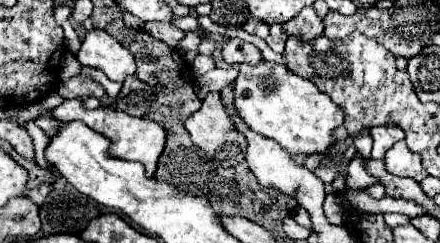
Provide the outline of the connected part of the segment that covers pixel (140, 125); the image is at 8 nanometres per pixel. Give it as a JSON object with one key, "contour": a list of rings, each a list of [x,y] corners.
{"contour":[[[80,98],[64,100],[60,106],[56,106],[52,110],[52,116],[60,122],[82,120],[86,126],[100,132],[102,136],[106,136],[112,142],[112,156],[142,162],[146,166],[146,176],[148,178],[154,176],[158,158],[160,158],[160,154],[164,152],[164,146],[166,146],[166,130],[158,122],[154,122],[150,118],[136,118],[136,116],[130,116],[130,114],[124,114],[124,112],[118,112],[118,110],[112,110],[112,108],[86,110],[86,108],[82,108]]]}

